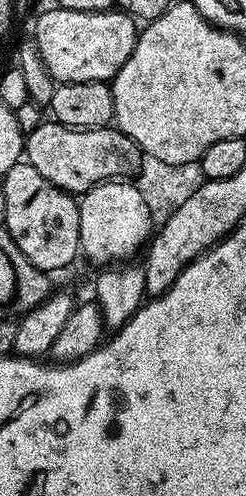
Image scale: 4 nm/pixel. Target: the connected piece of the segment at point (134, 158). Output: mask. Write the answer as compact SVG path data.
M43 122L26 136L27 162L54 187L71 194L83 194L98 184L131 177L139 169L141 157L140 147L115 126L81 130Z

